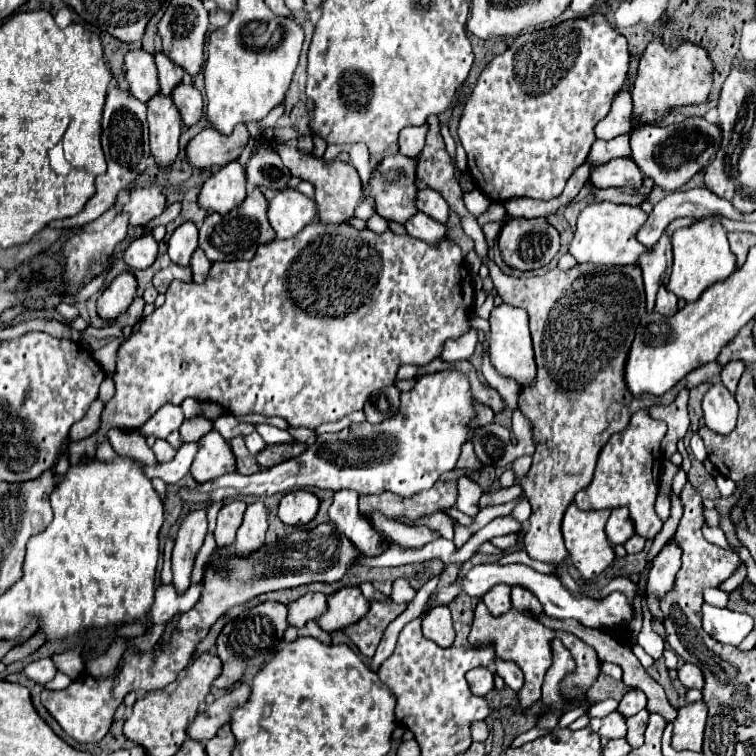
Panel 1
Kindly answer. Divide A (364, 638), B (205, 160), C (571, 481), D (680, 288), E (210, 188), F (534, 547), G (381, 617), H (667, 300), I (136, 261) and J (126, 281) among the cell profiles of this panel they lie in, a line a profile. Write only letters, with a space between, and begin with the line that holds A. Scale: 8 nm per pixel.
A G
B
C F
D
E
H
I
J

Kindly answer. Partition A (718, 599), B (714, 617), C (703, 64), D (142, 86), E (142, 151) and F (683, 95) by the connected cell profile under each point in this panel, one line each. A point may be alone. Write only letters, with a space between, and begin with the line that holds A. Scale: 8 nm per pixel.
A
B
C F
D
E

